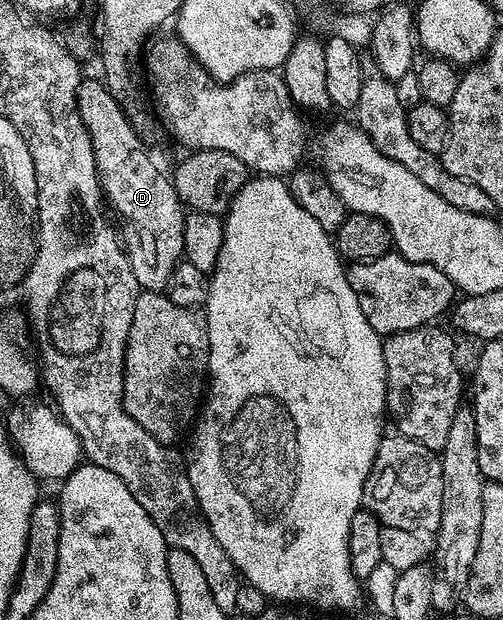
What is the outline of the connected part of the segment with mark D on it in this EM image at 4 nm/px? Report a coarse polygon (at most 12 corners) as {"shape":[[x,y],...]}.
{"shape":[[99,79],[78,115],[142,290],[184,258],[187,211]]}

